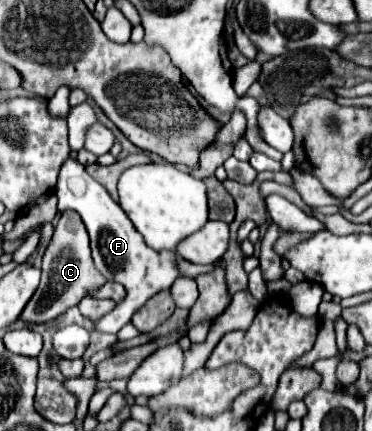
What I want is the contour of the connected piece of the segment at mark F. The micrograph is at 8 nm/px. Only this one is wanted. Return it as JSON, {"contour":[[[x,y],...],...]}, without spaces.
{"contour":[[[68,158],[60,170],[58,176],[58,186],[56,186],[56,196],[58,198],[57,209],[63,212],[67,209],[76,210],[86,224],[86,230],[90,234],[90,246],[92,246],[92,258],[94,264],[100,272],[106,274],[106,278],[114,282],[122,282],[128,296],[116,304],[112,312],[102,316],[96,322],[96,330],[104,334],[116,334],[124,324],[130,322],[132,314],[154,294],[160,290],[166,290],[174,284],[174,280],[180,276],[176,268],[176,252],[166,252],[166,250],[152,250],[146,246],[142,234],[134,228],[130,218],[124,214],[124,210],[110,198],[106,188],[98,184],[82,164],[76,160]]]}

